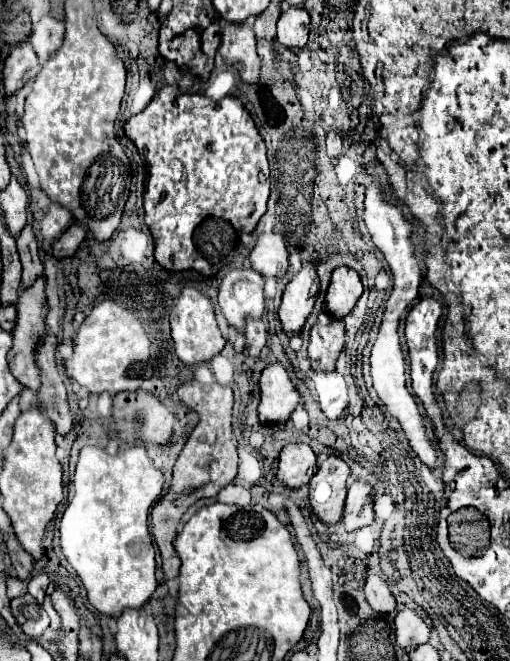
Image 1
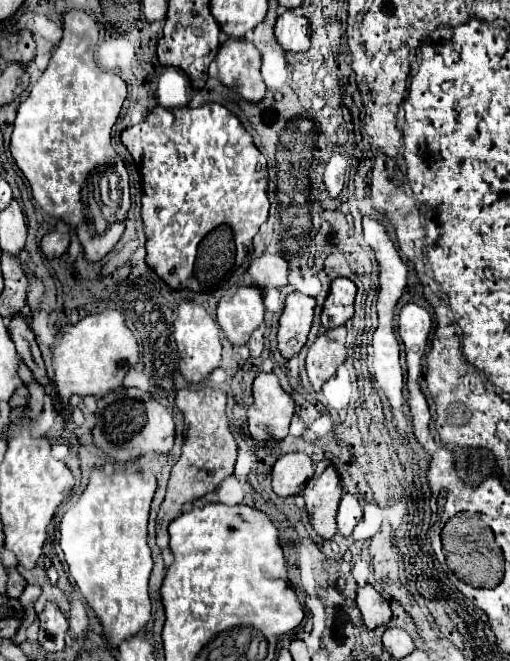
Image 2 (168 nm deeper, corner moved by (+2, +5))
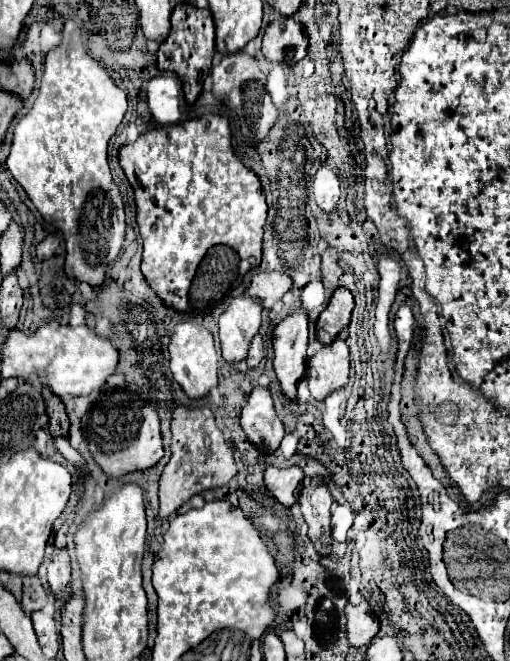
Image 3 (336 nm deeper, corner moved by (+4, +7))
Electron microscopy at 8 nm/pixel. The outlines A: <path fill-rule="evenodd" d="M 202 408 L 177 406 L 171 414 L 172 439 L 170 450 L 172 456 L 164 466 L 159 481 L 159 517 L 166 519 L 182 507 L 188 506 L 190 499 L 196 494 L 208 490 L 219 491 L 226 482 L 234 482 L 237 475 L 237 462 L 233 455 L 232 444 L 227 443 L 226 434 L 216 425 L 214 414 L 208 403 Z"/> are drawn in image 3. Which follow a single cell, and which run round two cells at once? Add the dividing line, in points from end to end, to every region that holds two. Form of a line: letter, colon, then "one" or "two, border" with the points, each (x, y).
A: one

